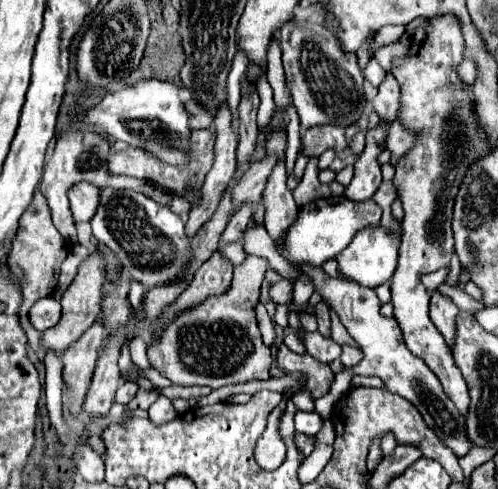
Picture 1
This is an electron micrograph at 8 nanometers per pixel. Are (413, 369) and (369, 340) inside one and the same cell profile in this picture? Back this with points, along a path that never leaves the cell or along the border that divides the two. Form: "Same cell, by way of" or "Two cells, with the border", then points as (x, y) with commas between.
Same cell, by way of (391, 355)

